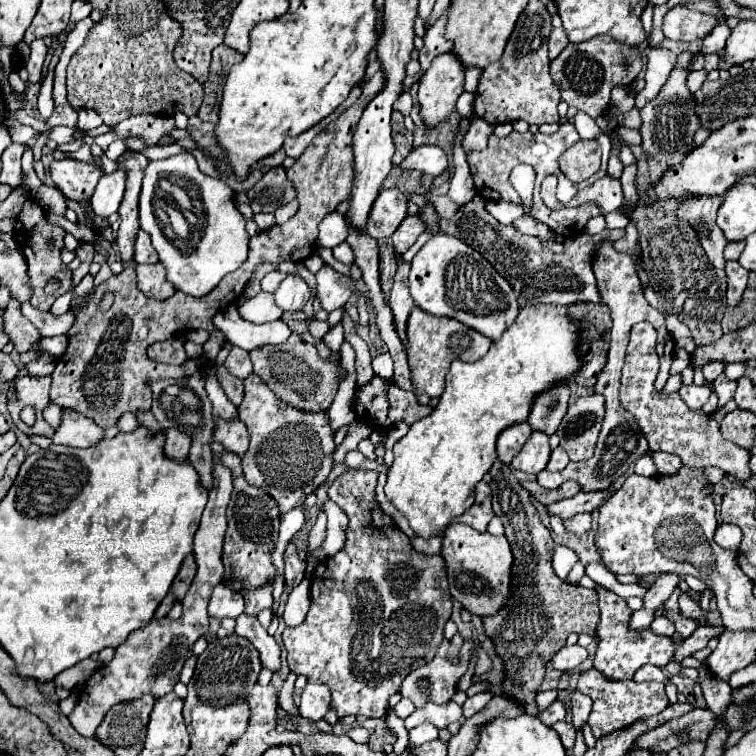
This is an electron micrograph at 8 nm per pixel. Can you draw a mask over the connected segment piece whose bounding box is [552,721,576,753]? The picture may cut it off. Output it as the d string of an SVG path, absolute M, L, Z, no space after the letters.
M560 721L560 723L556 723L556 725L552 725L552 729L560 735L560 739L562 739L562 745L566 747L566 751L570 753L572 751L572 747L574 747L574 739L576 739L576 729L570 725L570 723L564 723L564 721Z

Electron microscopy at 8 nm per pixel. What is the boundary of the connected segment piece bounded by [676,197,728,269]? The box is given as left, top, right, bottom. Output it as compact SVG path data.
M682 197L680 201L682 205L678 207L676 215L694 227L710 263L716 269L724 269L726 259L722 251L728 241L724 233L720 233L720 227L716 225L720 199L718 197Z

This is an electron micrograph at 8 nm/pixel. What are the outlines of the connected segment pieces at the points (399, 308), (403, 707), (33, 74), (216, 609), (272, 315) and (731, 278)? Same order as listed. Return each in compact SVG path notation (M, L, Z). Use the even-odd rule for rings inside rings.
M398 257L398 273L394 277L394 287L390 291L390 299L388 299L388 305L392 309L392 315L394 315L394 325L396 325L396 331L398 331L398 337L402 341L404 347L408 347L408 339L406 339L406 321L412 313L412 309L416 307L416 303L412 301L410 293L408 293L408 273L410 273L410 265L404 263L400 257Z
M402 698L394 707L397 716L405 720L411 713L415 711L415 706L408 698Z
M36 39L32 45L30 45L32 53L30 53L30 59L26 63L26 69L28 69L28 75L30 75L30 83L40 83L42 79L42 65L44 65L44 59L46 59L46 45L42 39Z
M224 583L214 587L212 599L208 605L210 617L216 617L216 619L232 617L232 619L236 619L242 611L244 611L244 599L240 593L232 593L232 589L228 589Z
M262 291L252 299L246 299L240 307L238 313L242 319L246 321L254 321L254 323L264 323L264 321L274 321L282 317L282 309L276 305L274 295Z
M726 261L726 277L728 277L728 307L740 303L742 293L746 289L748 271L738 265L738 261Z

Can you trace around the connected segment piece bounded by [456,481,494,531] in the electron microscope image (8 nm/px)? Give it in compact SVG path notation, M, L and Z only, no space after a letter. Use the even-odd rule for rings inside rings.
M480 481L476 485L476 501L474 505L460 517L456 517L458 523L466 523L478 531L486 531L490 519L494 517L494 511L492 511L492 505L490 505L490 499L492 499L492 493L490 493L490 487Z

